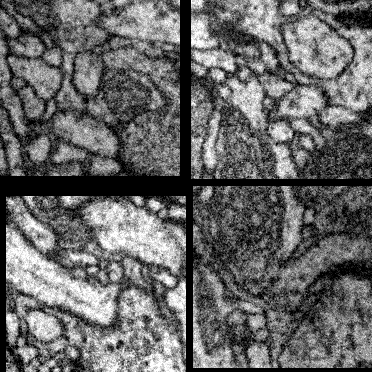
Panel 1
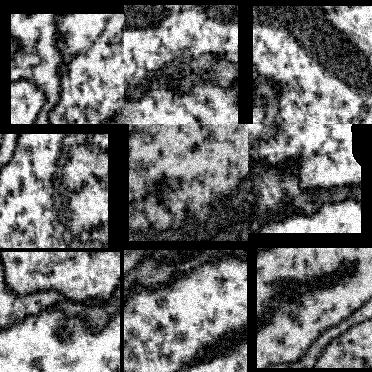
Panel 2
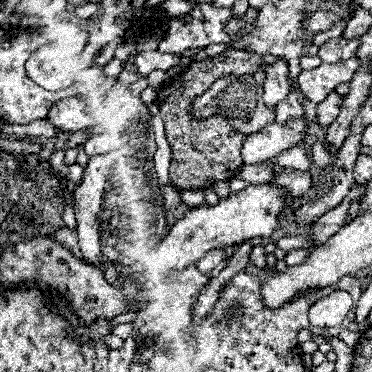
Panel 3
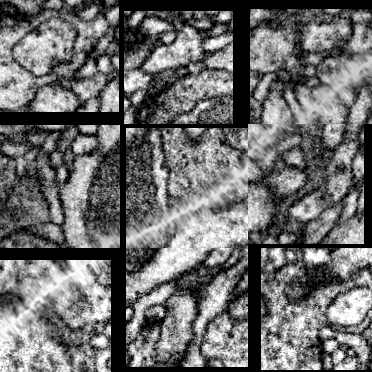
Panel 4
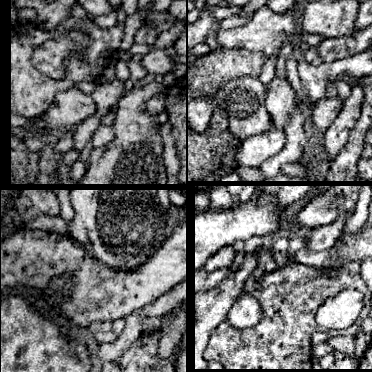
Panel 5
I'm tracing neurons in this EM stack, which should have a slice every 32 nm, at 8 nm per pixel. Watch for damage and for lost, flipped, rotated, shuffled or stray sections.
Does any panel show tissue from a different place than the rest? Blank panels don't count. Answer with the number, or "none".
2

